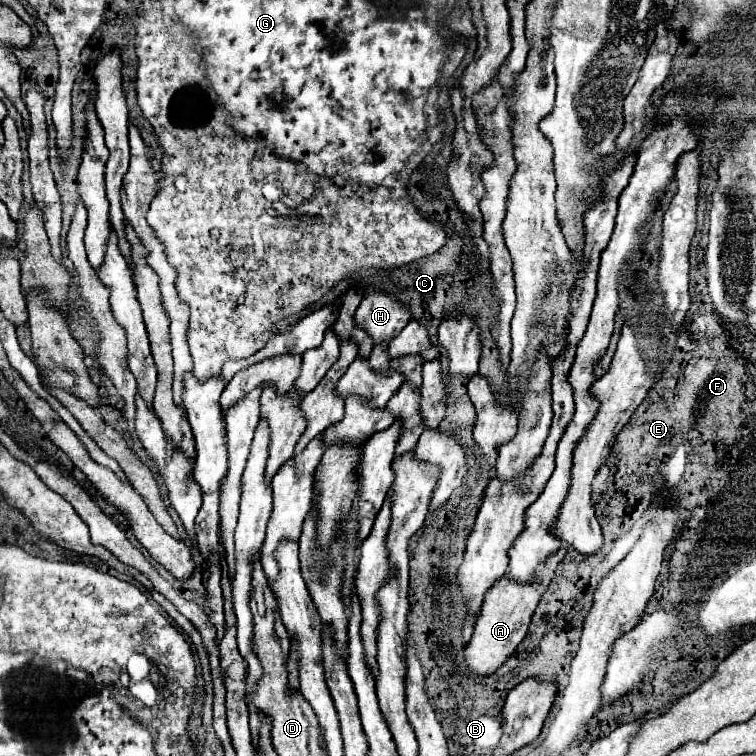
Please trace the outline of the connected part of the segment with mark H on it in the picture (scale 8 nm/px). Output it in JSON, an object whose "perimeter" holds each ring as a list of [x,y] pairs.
{"perimeter":[[[376,292],[360,302],[354,322],[374,344],[388,344],[410,322],[410,312],[394,296]]]}

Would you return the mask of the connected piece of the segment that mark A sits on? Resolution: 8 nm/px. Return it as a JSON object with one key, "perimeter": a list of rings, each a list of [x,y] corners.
{"perimeter":[[[562,546],[550,558],[550,564],[546,564],[546,572],[542,572],[542,580],[544,580],[542,584],[510,584],[510,580],[506,580],[506,576],[502,576],[502,580],[498,584],[494,584],[492,592],[486,594],[486,600],[482,604],[482,610],[480,610],[480,616],[478,616],[478,622],[474,628],[474,636],[464,650],[464,662],[468,664],[468,668],[474,674],[490,676],[502,664],[506,664],[508,658],[512,658],[518,644],[524,640],[524,636],[528,632],[528,624],[530,624],[530,618],[536,610],[536,604],[538,604],[540,596],[544,594],[546,586],[550,584],[550,578],[556,570],[556,564],[564,558],[566,550],[568,550],[568,546]]]}

